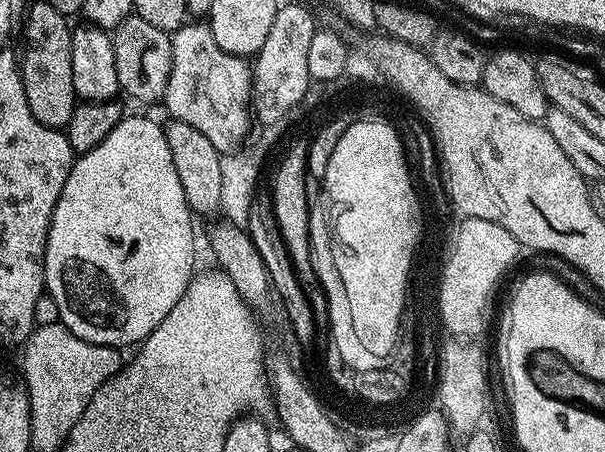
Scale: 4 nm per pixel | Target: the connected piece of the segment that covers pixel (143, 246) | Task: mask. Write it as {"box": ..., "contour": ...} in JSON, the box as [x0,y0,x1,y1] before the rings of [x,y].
{"box":[45,117,195,348],"contour":[[[122,117],[118,126],[111,128],[111,132],[107,132],[102,142],[95,144],[91,152],[80,155],[69,166],[67,184],[63,184],[63,192],[55,204],[55,212],[49,225],[49,239],[45,245],[45,289],[55,300],[55,304],[59,304],[61,325],[75,332],[75,336],[83,340],[104,346],[133,348],[144,342],[147,335],[155,332],[159,324],[163,324],[163,316],[167,316],[167,312],[171,312],[171,308],[179,304],[179,296],[183,296],[187,284],[194,276],[193,221],[195,218],[184,198],[183,185],[179,182],[178,173],[175,172],[171,149],[168,148],[168,140],[162,123],[152,122],[149,118]]]}

